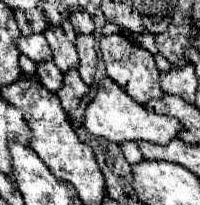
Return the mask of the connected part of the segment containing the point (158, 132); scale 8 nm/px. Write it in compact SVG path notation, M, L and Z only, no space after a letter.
M104 78L98 84L98 90L94 94L94 98L90 100L90 104L86 106L84 112L84 120L82 120L84 128L88 132L92 132L94 136L102 136L114 144L120 144L124 140L146 140L146 142L154 142L154 144L166 144L172 138L176 138L182 130L180 122L176 118L166 118L160 114L150 114L146 108L142 108L138 102L134 102L114 80Z

